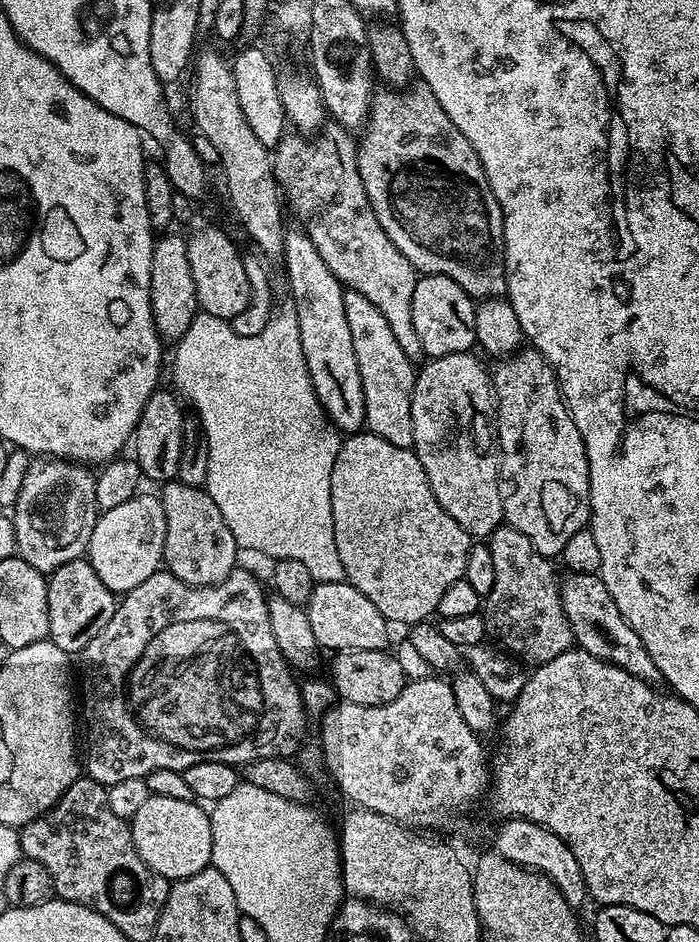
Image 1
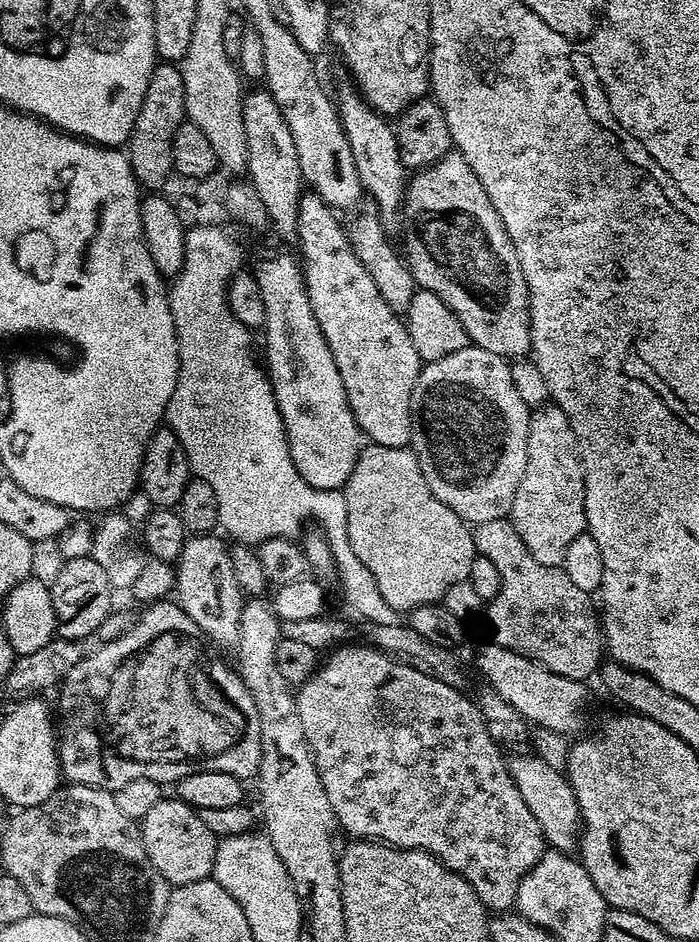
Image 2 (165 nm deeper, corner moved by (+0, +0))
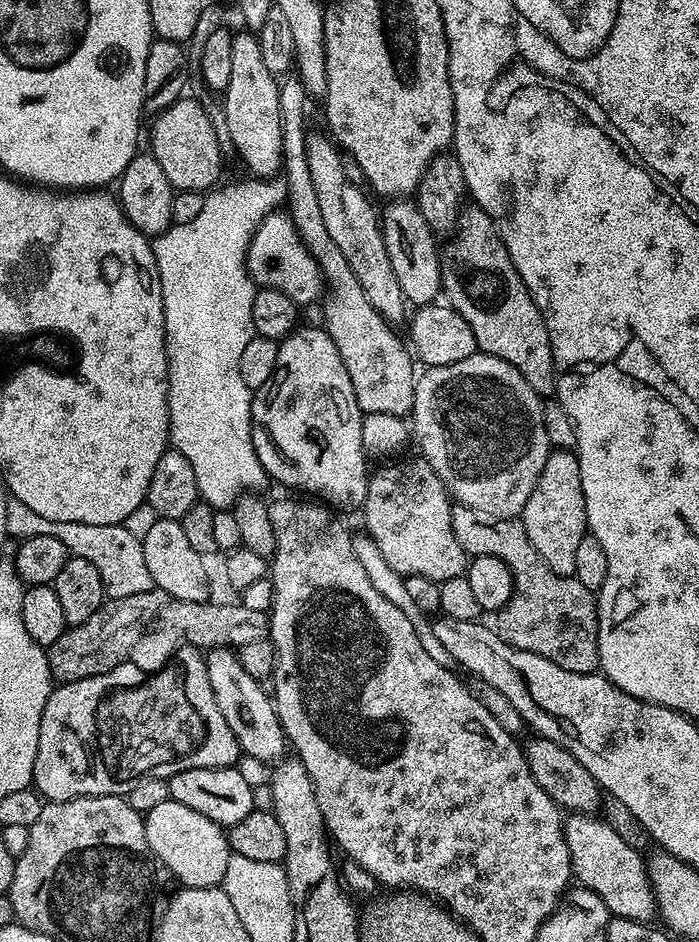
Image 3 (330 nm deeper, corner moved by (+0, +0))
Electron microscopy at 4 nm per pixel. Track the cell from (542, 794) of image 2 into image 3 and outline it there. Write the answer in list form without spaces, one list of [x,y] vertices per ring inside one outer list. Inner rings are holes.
[[[572,814],[564,820],[564,837],[570,850],[570,862],[575,883],[594,890],[602,902],[606,902],[613,917],[621,916],[639,924],[655,921],[658,916],[656,895],[648,880],[645,857],[640,857],[628,845],[620,832],[615,832],[604,820],[596,820],[592,814]]]

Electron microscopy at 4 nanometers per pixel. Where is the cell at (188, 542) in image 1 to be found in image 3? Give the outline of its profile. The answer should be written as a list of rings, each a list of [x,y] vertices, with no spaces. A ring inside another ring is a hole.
[[[231,647],[211,649],[206,663],[214,698],[218,698],[218,710],[222,710],[222,718],[226,718],[241,753],[256,760],[279,762],[285,759],[287,752],[284,751],[289,751],[290,745],[284,727],[280,725],[273,697],[266,691],[265,685],[242,670],[239,655]]]

